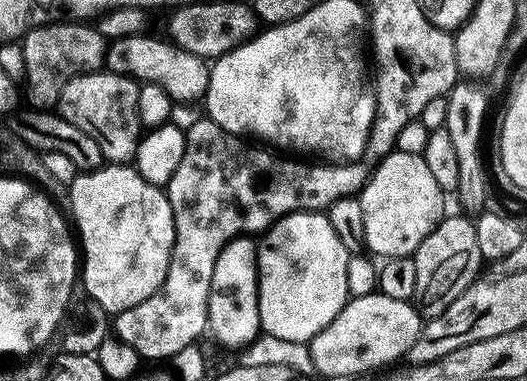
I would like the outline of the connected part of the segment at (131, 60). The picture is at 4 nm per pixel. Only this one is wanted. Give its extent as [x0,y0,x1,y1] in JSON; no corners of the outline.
[106,33,211,101]

